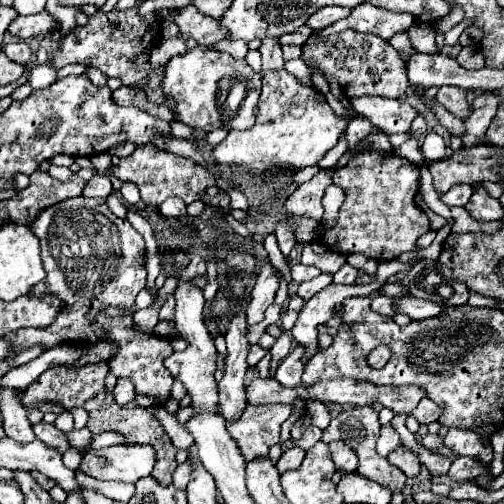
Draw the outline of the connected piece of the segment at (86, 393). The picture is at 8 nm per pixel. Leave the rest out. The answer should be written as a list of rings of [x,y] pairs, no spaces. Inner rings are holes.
[[[100,362],[100,364],[90,364],[78,370],[66,368],[66,366],[56,366],[46,370],[26,392],[24,398],[24,406],[28,408],[30,402],[34,400],[52,400],[52,402],[62,402],[66,410],[72,408],[84,408],[88,412],[88,430],[92,434],[100,434],[100,432],[118,432],[124,436],[124,444],[150,444],[156,450],[156,464],[154,464],[154,472],[150,474],[160,486],[170,486],[172,484],[172,474],[176,468],[176,450],[170,442],[164,442],[164,428],[162,424],[154,418],[154,414],[148,408],[138,406],[136,402],[130,402],[126,406],[120,406],[114,396],[106,390],[104,386],[104,378],[108,374],[108,364]]]

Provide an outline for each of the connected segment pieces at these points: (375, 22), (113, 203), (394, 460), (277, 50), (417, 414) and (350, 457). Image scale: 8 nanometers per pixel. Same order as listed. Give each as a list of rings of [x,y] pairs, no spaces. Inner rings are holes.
[[[362,4],[356,6],[348,18],[334,22],[332,26],[316,32],[318,38],[328,38],[330,34],[338,34],[342,30],[358,30],[362,34],[376,34],[384,40],[390,40],[394,34],[408,30],[414,24],[414,16],[406,14],[406,12],[390,12],[390,10],[382,10],[378,6],[370,6],[370,4]]]
[[[113,194],[109,195],[106,199],[106,203],[110,210],[119,218],[126,218],[128,209],[124,203]]]
[[[400,444],[396,450],[392,450],[386,458],[388,458],[388,462],[392,466],[398,466],[408,478],[414,478],[420,472],[418,456],[408,446],[404,446],[404,444]]]
[[[268,38],[266,42],[262,42],[260,46],[260,54],[262,54],[262,70],[278,70],[284,68],[284,58],[282,58],[282,46],[276,38]]]
[[[422,398],[422,402],[418,404],[418,408],[412,412],[412,416],[420,422],[420,424],[430,424],[436,422],[442,414],[442,406],[438,406],[436,402],[432,402],[430,398]]]
[[[342,440],[330,442],[330,454],[336,466],[344,468],[346,472],[354,472],[358,468],[358,456],[354,454],[354,450],[346,448],[346,444]]]

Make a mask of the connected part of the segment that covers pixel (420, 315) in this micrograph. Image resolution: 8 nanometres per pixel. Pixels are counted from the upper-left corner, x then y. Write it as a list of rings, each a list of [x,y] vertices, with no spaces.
[[[414,296],[398,298],[396,300],[396,308],[400,312],[408,314],[414,320],[426,320],[426,318],[432,318],[432,316],[438,316],[438,314],[444,314],[446,312],[446,306],[444,304],[420,300],[420,298],[414,298]]]

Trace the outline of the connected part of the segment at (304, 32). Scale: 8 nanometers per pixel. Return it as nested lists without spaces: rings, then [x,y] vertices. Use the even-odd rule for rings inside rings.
[[[300,26],[296,32],[290,32],[290,34],[282,34],[282,38],[280,38],[280,42],[282,44],[296,44],[296,46],[302,46],[308,38],[310,38],[310,34],[312,34],[314,30],[310,30],[310,26]]]

